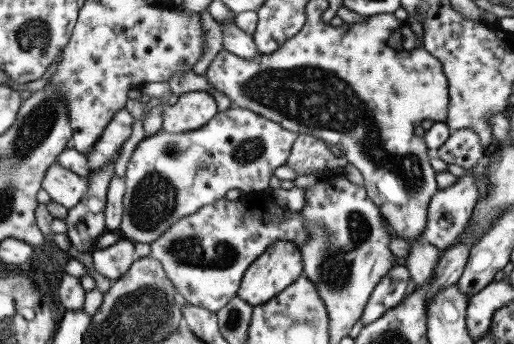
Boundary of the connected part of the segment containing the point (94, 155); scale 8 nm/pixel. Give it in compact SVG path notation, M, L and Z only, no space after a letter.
M124 108L117 111L110 122L106 124L100 138L95 142L89 153L85 154L86 165L90 169L90 174L98 169L102 169L117 155L122 144L130 135L133 119Z

